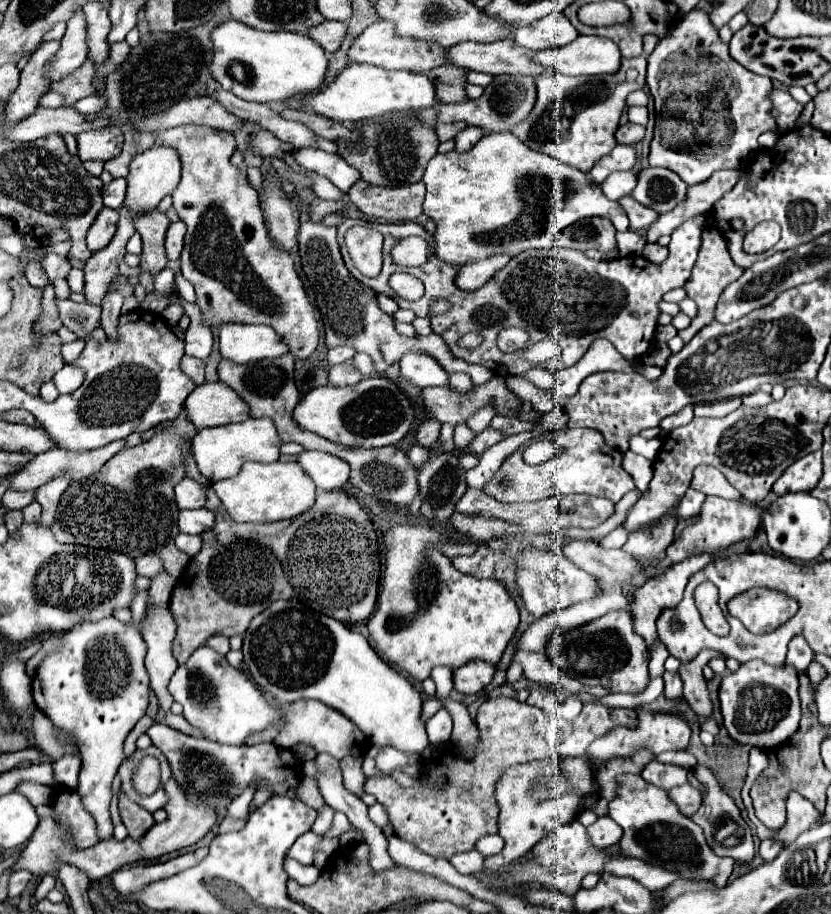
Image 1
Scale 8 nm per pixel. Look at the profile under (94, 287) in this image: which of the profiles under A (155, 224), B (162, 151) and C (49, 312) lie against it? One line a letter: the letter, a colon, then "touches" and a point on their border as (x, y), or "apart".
A: touches (134, 224)
B: touches (129, 210)
C: apart

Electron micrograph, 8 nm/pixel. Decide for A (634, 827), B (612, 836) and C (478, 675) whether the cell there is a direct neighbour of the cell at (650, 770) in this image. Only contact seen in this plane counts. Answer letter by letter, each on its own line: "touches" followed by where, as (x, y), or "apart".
A: touches (652, 783)
B: apart
C: apart

